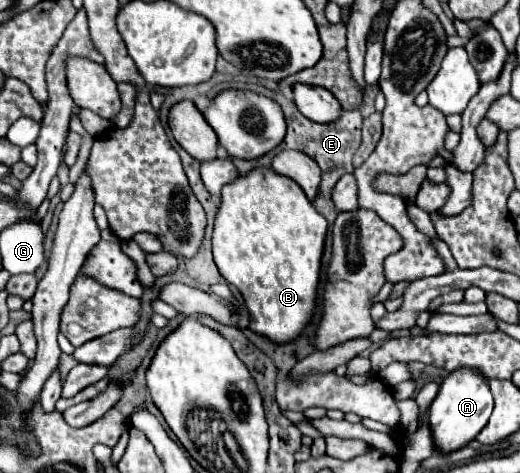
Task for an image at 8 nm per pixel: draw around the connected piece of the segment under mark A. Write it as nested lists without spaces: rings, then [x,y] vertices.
[[[462,366],[462,370],[450,372],[448,378],[440,384],[440,392],[430,406],[430,428],[436,448],[444,454],[464,448],[486,426],[492,414],[492,406],[494,398],[484,374],[478,374],[478,370],[470,370],[470,366]]]

